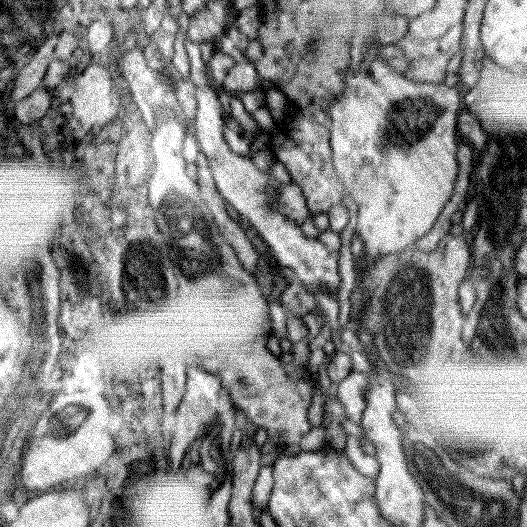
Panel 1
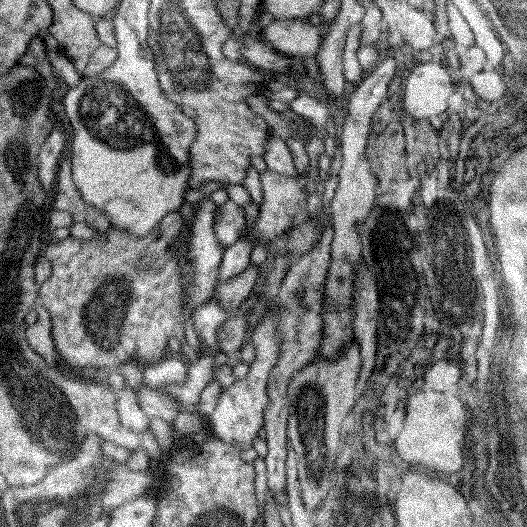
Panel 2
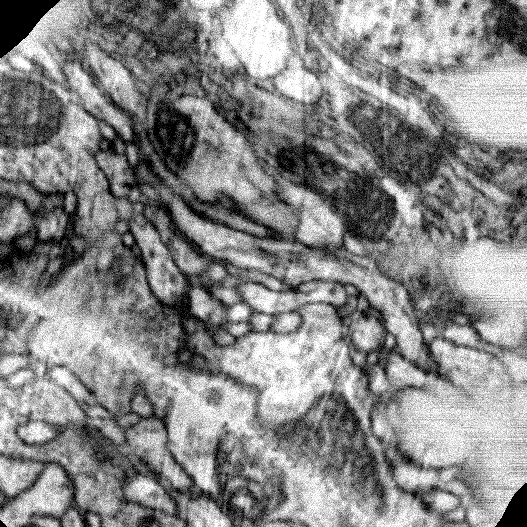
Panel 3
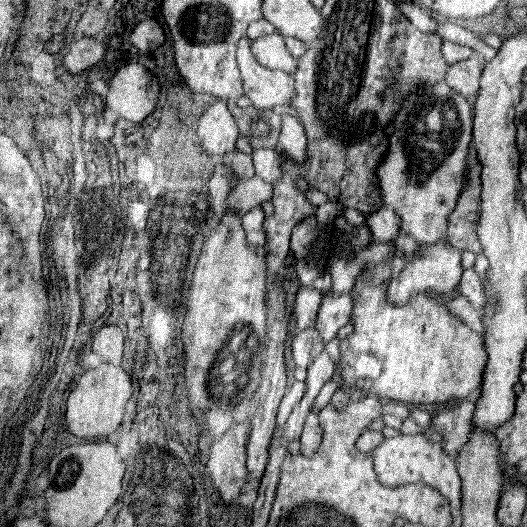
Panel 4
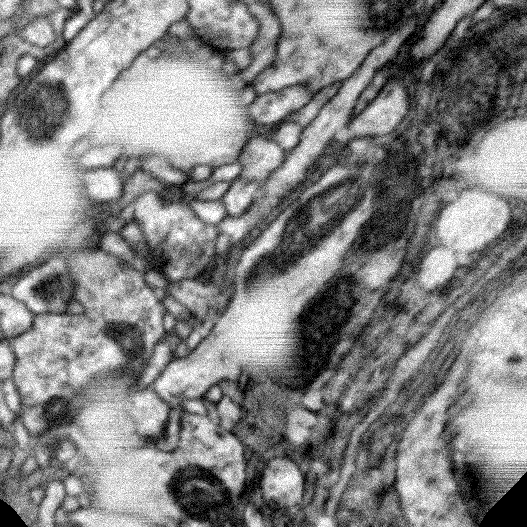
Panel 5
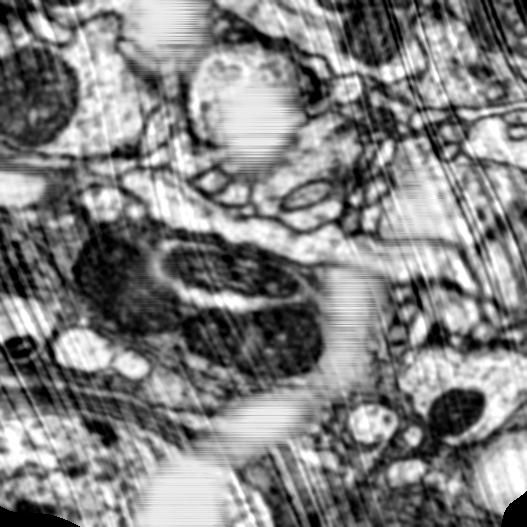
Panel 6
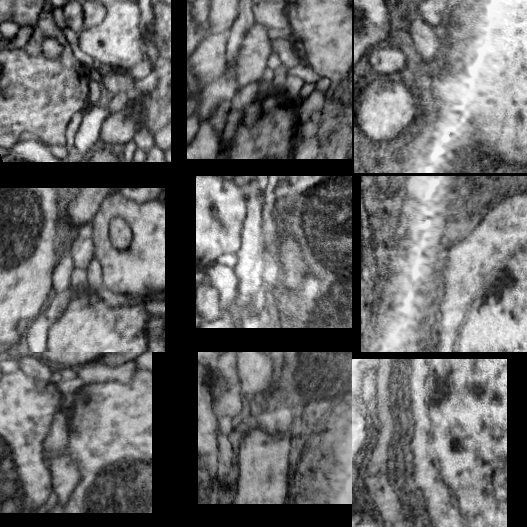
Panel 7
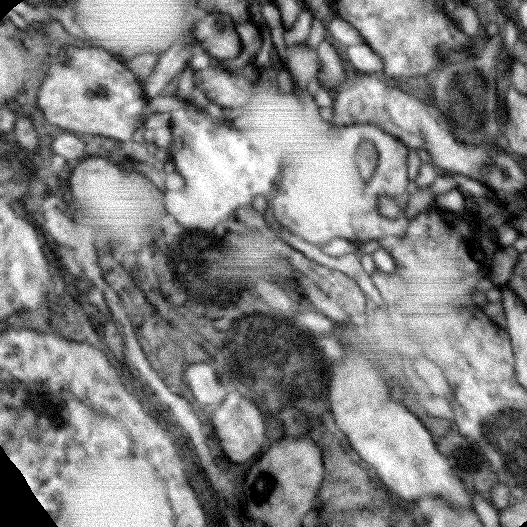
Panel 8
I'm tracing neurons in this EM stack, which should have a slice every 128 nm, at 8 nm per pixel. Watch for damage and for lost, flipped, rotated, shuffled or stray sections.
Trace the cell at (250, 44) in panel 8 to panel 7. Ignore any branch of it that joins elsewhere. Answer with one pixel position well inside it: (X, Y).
(201, 9)

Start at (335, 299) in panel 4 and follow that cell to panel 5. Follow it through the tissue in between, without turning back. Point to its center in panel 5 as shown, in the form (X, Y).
(215, 191)

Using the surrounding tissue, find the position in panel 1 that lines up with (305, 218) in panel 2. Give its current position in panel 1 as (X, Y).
(254, 230)

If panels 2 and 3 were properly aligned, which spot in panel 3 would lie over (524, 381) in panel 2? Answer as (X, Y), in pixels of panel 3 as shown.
(364, 7)

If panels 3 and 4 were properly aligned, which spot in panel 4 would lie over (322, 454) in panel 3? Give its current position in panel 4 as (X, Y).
(348, 69)

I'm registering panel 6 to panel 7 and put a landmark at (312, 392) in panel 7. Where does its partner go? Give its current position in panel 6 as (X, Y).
(94, 256)

